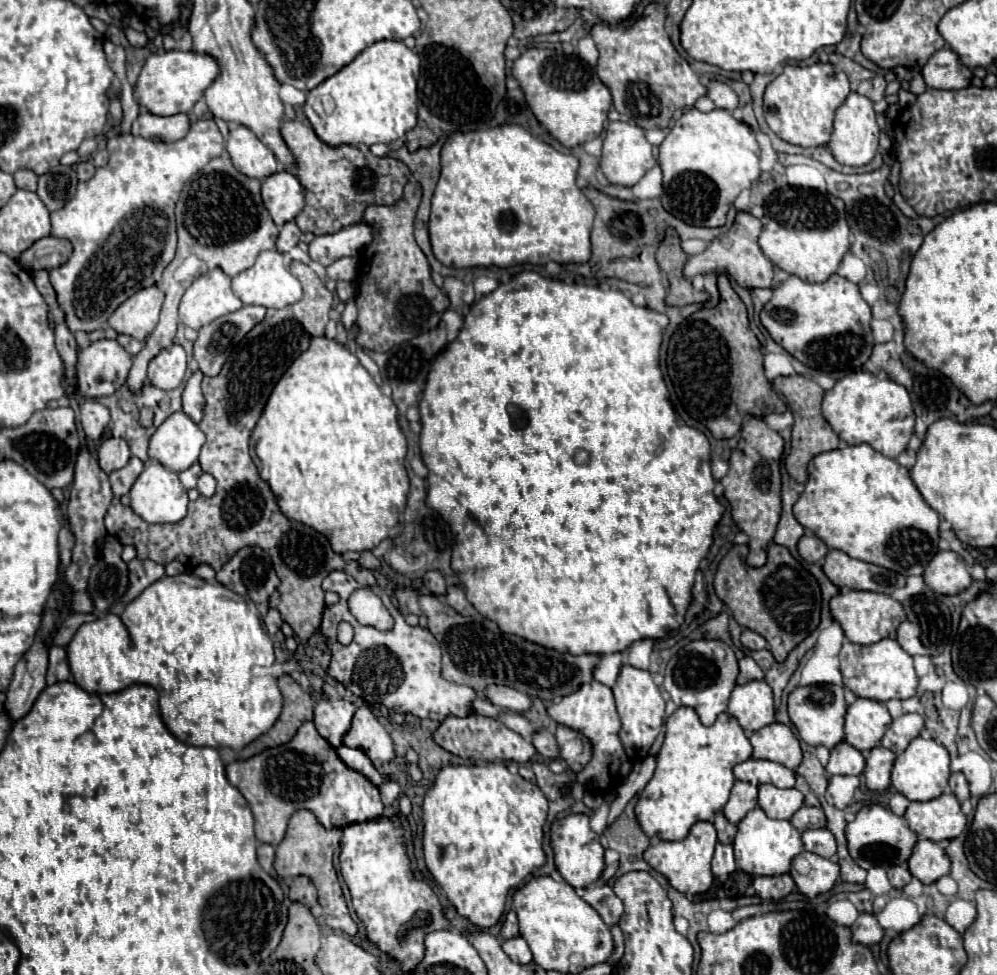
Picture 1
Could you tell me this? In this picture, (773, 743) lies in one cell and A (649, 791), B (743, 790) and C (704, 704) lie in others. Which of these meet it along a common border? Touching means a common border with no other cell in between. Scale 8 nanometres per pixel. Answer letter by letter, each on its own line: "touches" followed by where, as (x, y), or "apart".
A: touches (750, 745)
B: apart
C: apart

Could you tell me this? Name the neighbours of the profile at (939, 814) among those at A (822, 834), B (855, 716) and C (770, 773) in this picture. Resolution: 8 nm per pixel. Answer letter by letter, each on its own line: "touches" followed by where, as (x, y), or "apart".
A: apart
B: apart
C: apart

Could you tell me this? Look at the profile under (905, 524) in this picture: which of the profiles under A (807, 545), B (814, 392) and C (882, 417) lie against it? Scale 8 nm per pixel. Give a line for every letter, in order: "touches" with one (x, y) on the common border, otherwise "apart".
A: touches (820, 539)
B: touches (812, 458)
C: touches (874, 449)

